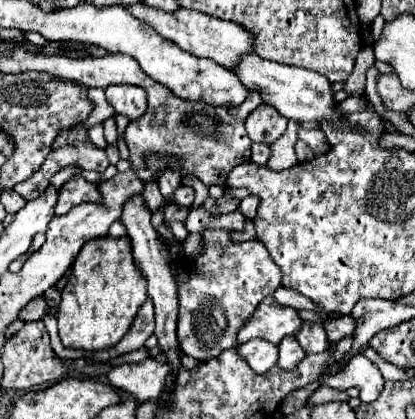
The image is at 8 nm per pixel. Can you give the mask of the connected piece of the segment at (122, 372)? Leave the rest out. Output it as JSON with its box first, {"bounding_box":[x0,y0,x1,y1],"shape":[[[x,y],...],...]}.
{"bounding_box":[108,358,172,402],"shape":[[[148,358],[138,364],[122,364],[110,370],[108,382],[124,392],[130,392],[138,402],[158,400],[164,392],[168,392],[166,380],[172,376],[170,364],[162,364],[154,358]]]}

